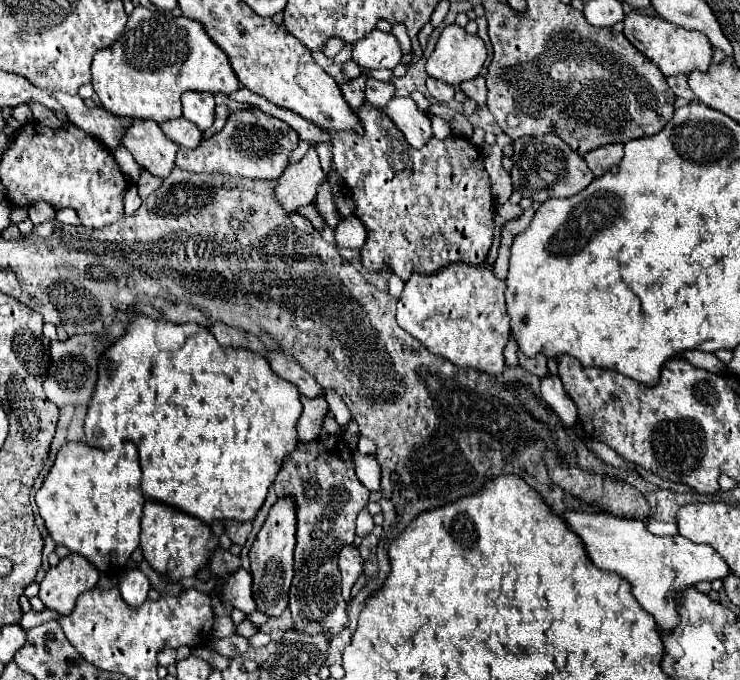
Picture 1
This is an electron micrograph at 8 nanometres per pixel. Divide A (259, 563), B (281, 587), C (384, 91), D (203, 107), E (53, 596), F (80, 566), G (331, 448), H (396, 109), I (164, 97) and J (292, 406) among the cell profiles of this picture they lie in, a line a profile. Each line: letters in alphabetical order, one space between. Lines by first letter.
A B
C
D
E F
G
H
I
J

